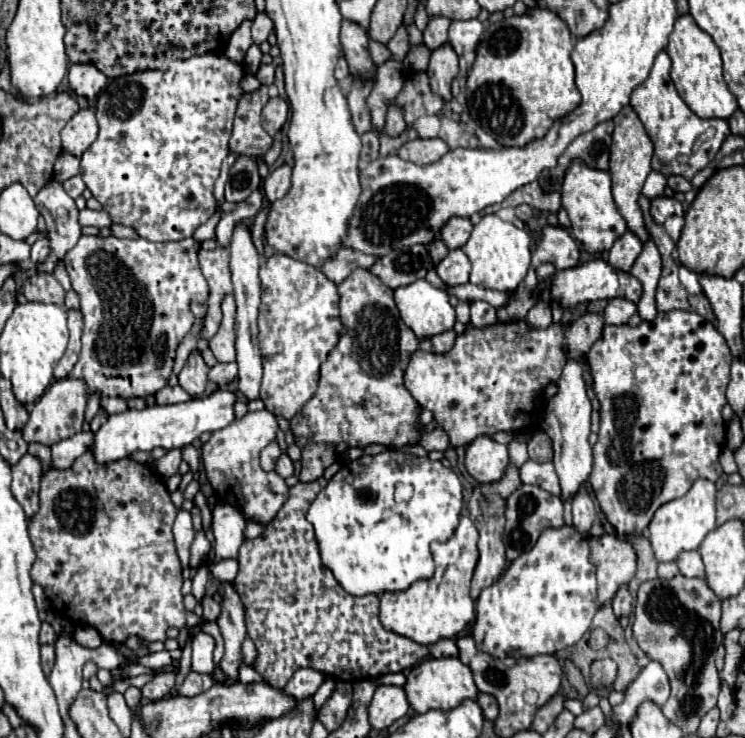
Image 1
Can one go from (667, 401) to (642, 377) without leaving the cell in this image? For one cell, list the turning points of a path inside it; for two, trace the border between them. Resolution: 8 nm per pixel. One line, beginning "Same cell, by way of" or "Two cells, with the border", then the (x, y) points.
Same cell, by way of (643, 373)

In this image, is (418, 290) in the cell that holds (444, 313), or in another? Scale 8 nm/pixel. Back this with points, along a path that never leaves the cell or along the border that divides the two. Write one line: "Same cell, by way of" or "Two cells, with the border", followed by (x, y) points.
Same cell, by way of (433, 298)

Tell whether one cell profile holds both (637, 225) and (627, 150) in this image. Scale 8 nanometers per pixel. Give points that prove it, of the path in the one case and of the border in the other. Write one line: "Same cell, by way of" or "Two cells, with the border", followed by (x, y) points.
Same cell, by way of (632, 215), (626, 172)

